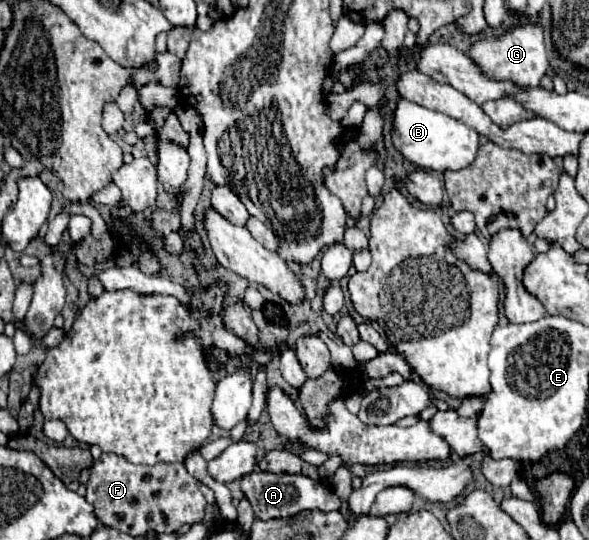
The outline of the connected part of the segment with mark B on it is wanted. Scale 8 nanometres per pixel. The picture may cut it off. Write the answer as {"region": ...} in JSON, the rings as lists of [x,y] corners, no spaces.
{"region":[[[403,99],[399,101],[395,111],[393,143],[409,163],[443,173],[447,169],[455,171],[473,163],[479,147],[479,133],[457,119],[451,119],[437,111],[429,111],[417,103]]]}

